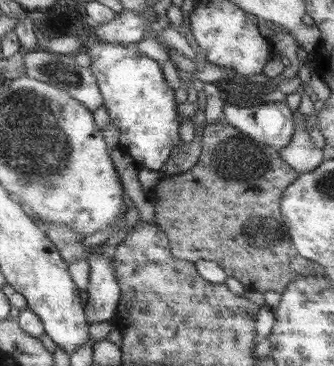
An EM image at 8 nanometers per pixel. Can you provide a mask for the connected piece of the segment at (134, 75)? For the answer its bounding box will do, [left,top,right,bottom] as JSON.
[85,41,179,171]

